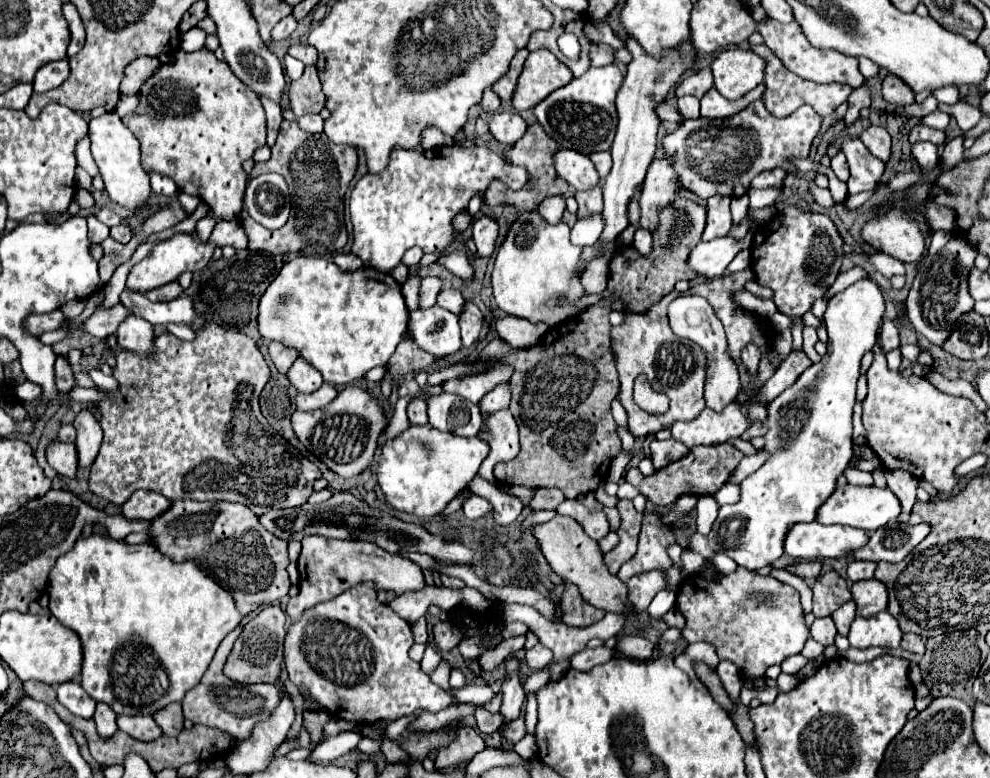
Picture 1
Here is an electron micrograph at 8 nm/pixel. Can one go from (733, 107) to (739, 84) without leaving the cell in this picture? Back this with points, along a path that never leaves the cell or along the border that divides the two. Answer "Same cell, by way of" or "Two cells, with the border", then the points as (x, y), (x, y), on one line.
Two cells, with the border (714, 87), (728, 101), (739, 101), (741, 98), (743, 98), (743, 96), (746, 96), (751, 90), (754, 90), (760, 83), (764, 82)

